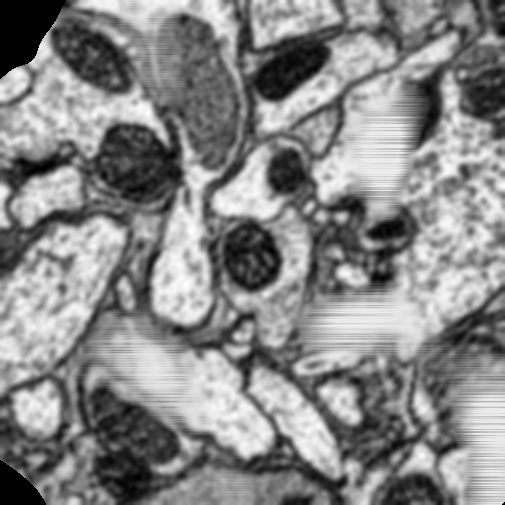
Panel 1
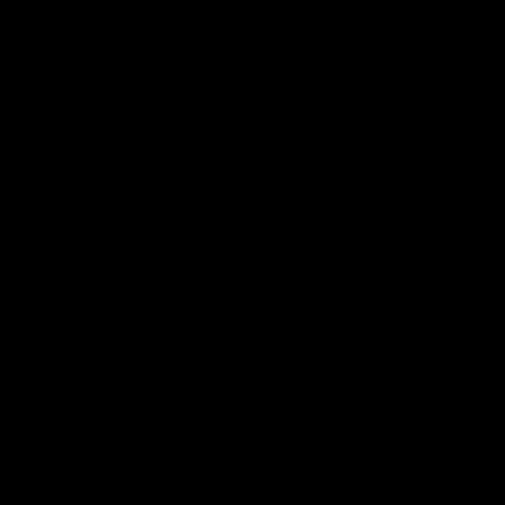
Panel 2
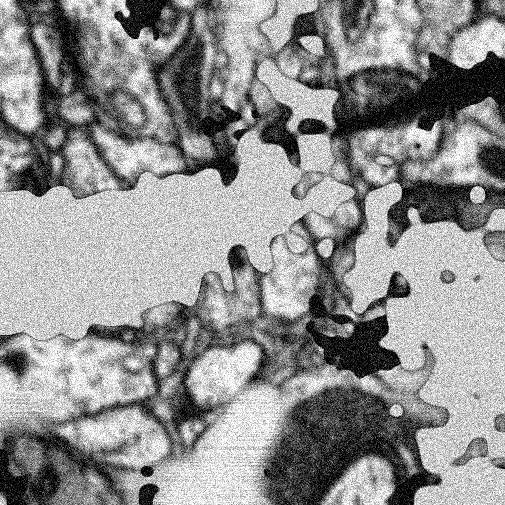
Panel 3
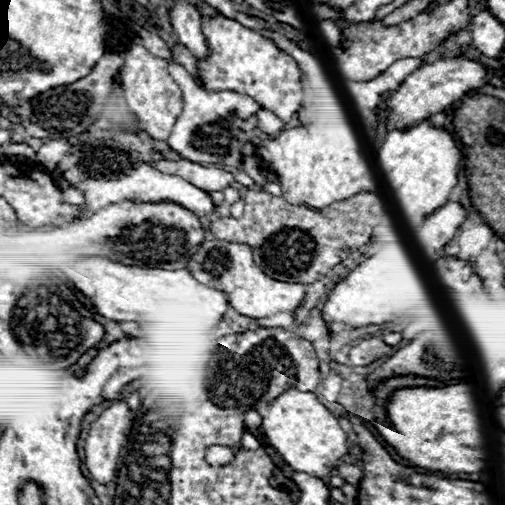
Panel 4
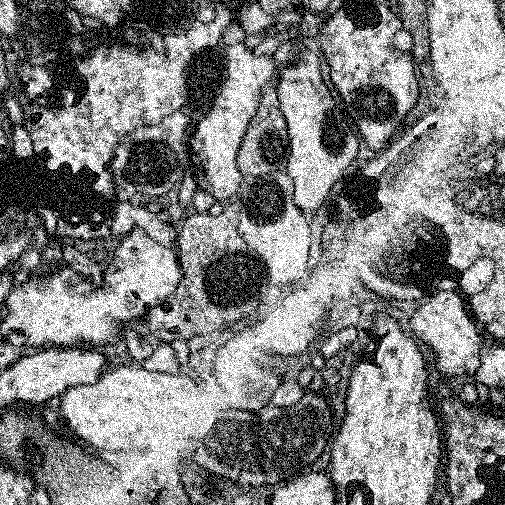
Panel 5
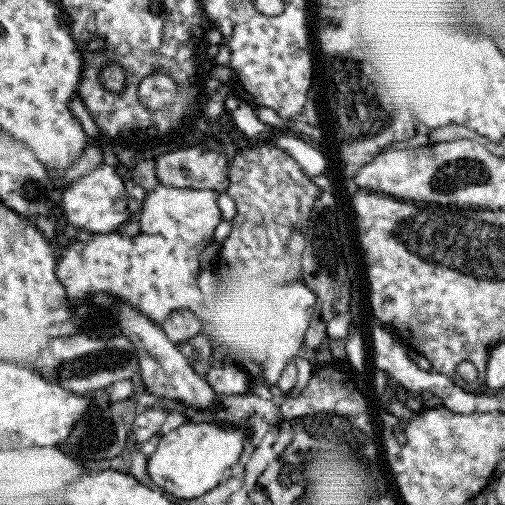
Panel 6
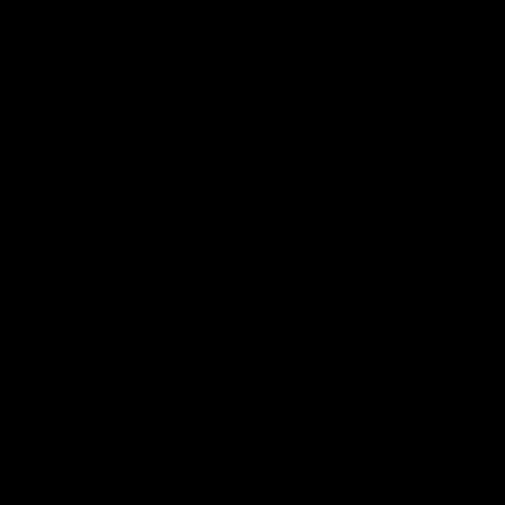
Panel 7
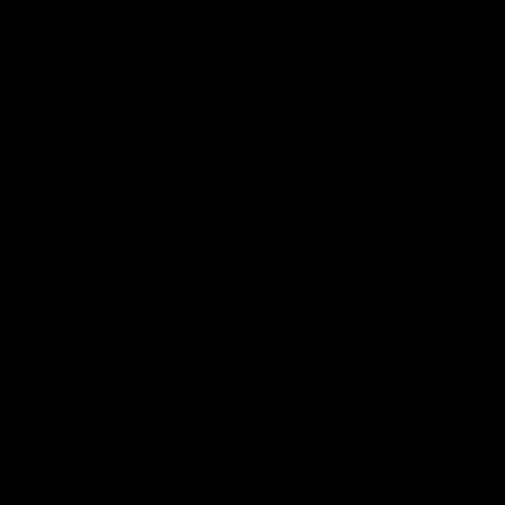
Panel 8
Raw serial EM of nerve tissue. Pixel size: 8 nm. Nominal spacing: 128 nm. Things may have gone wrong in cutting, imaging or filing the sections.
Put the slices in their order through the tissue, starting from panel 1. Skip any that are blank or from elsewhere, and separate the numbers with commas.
1, 5, 4, 3, 6

